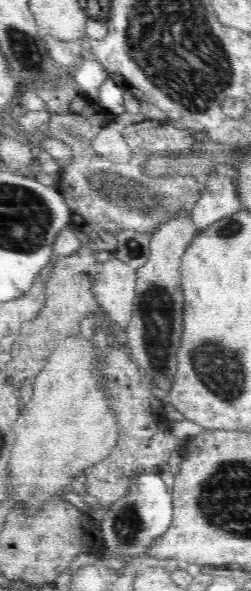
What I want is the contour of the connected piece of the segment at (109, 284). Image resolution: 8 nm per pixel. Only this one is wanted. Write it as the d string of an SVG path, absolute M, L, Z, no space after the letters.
M114 259L102 263L95 275L95 282L89 287L94 298L99 303L101 309L107 313L109 319L117 322L122 327L126 327L132 315L132 306L136 293L137 270L129 267L126 263Z

